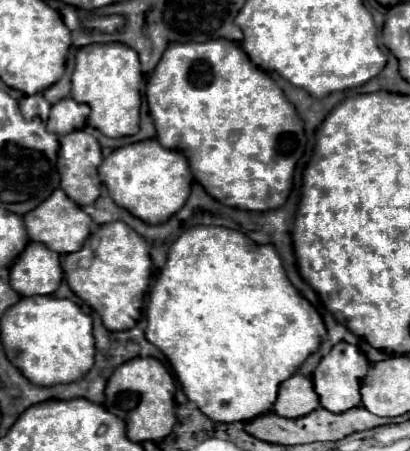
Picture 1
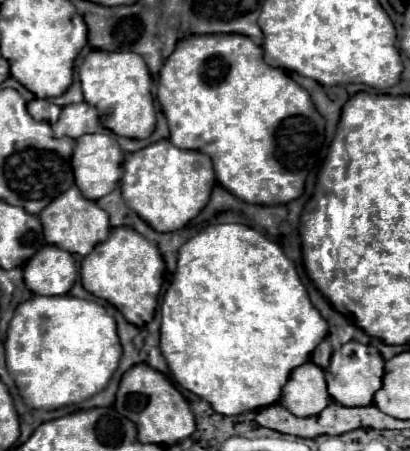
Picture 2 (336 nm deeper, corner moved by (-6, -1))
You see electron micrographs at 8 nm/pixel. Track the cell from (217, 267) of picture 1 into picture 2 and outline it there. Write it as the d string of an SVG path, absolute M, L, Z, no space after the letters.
M212 224L208 228L204 228L200 234L196 234L194 238L190 238L178 252L178 268L174 272L174 280L168 286L164 298L162 298L162 326L160 326L160 350L176 378L176 382L194 392L196 396L204 398L206 402L210 402L210 406L214 408L214 412L224 414L224 416L238 416L244 412L252 412L270 404L276 404L282 388L290 376L290 372L296 366L302 366L310 360L312 350L324 340L324 336L328 334L328 322L320 316L320 312L312 306L304 284L300 282L298 274L296 274L296 266L292 260L286 258L286 254L282 252L282 248L278 244L274 244L272 240L268 240L264 234L260 234L254 228L248 228L244 224Z

